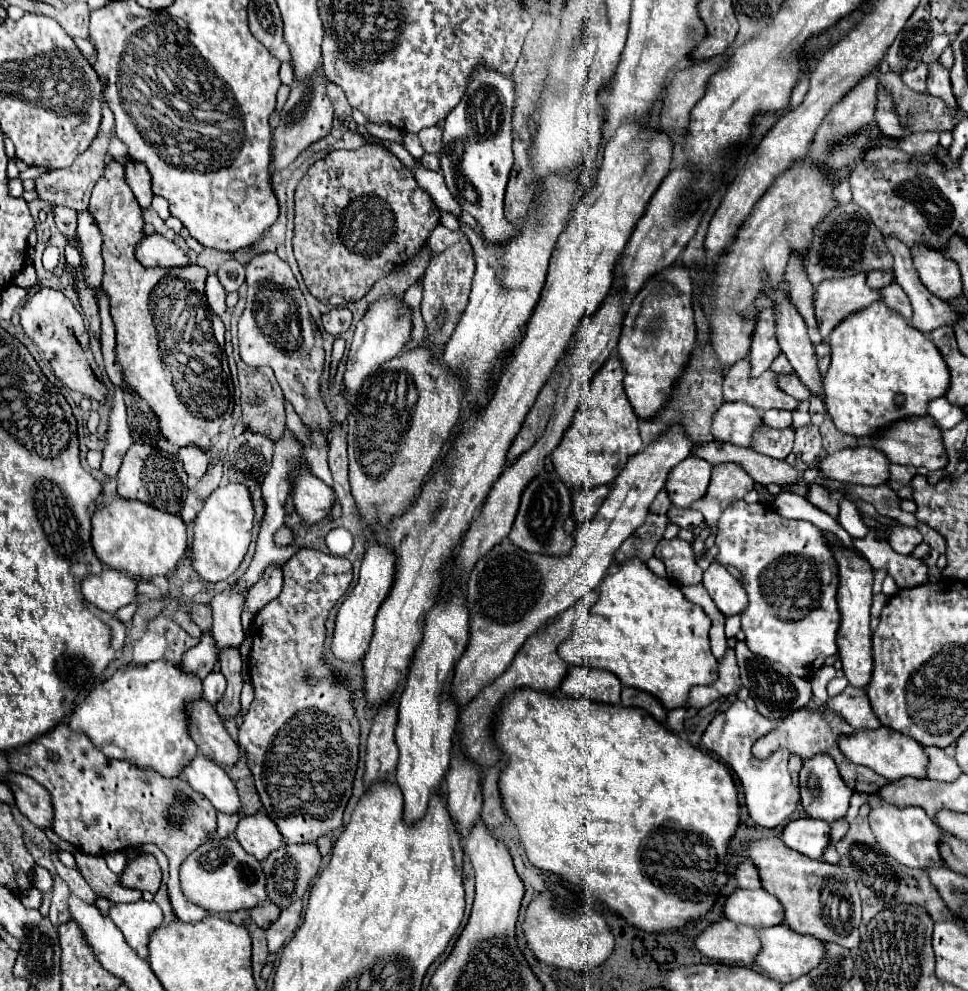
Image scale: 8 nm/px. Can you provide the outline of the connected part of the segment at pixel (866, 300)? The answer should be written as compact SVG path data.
M866 274L820 282L816 286L816 320L822 338L828 338L830 330L848 314L870 306L878 298L878 292L866 286Z

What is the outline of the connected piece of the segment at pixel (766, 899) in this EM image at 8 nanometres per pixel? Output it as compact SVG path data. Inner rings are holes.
M738 888L726 898L722 914L732 922L754 926L754 928L776 926L784 920L782 904L764 890Z

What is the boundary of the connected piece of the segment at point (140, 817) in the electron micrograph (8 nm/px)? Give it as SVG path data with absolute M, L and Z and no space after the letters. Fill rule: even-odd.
M64 722L8 754L8 762L14 772L34 778L50 792L54 808L52 830L62 840L70 842L84 854L94 856L126 850L128 846L138 848L148 842L156 844L170 860L172 886L168 886L168 898L176 918L182 922L198 922L208 916L204 908L194 906L184 898L180 890L178 868L186 856L204 844L216 830L216 810L182 778L164 778L152 770L142 770L122 760L108 760L90 744L86 736L72 732ZM178 792L194 798L192 806L184 810L182 828L170 824L170 806Z

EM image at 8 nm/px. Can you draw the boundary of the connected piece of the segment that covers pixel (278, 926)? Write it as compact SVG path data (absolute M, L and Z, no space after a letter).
M292 902L286 910L282 910L280 918L266 930L266 940L268 940L268 952L276 954L294 934L294 930L300 924L300 912L302 912L302 902Z

